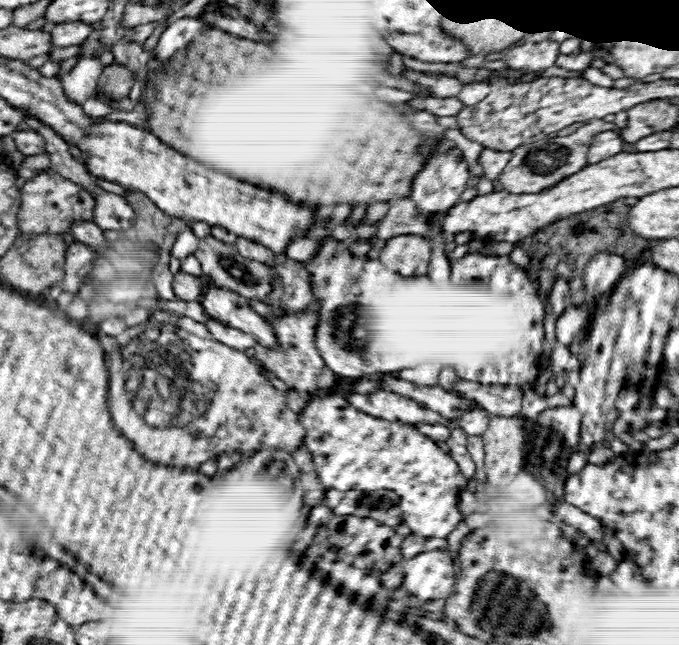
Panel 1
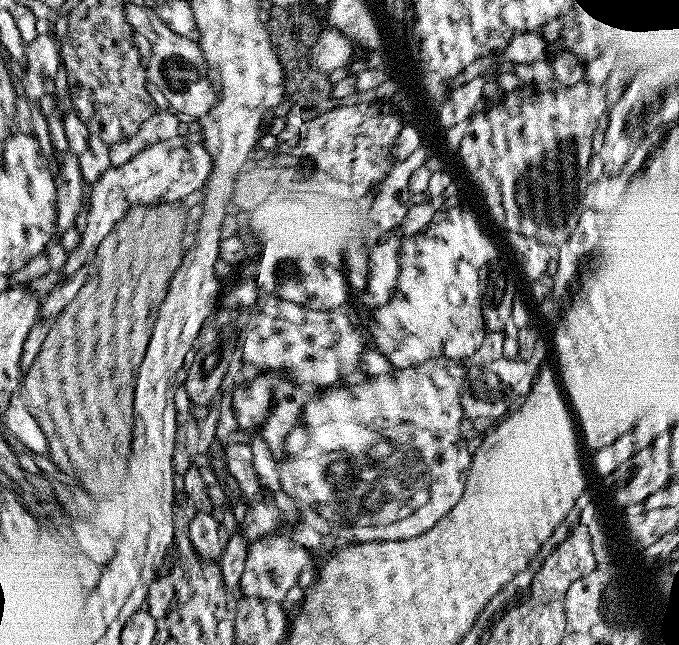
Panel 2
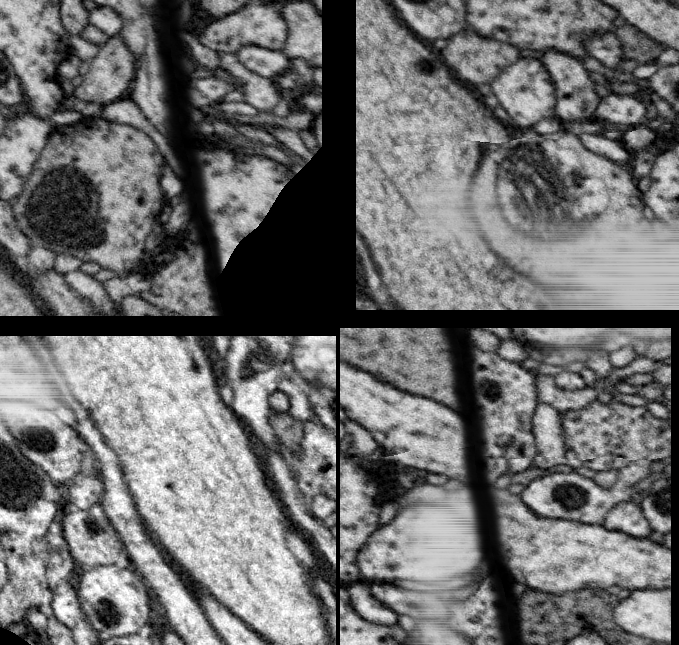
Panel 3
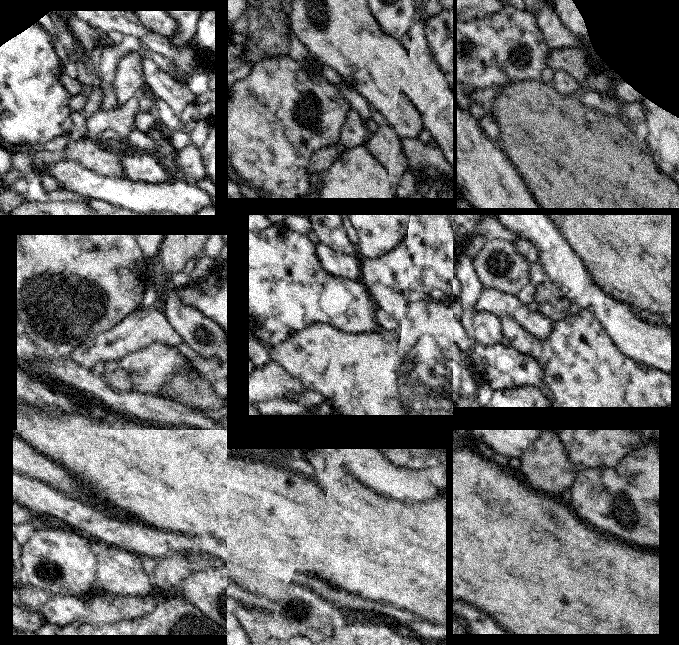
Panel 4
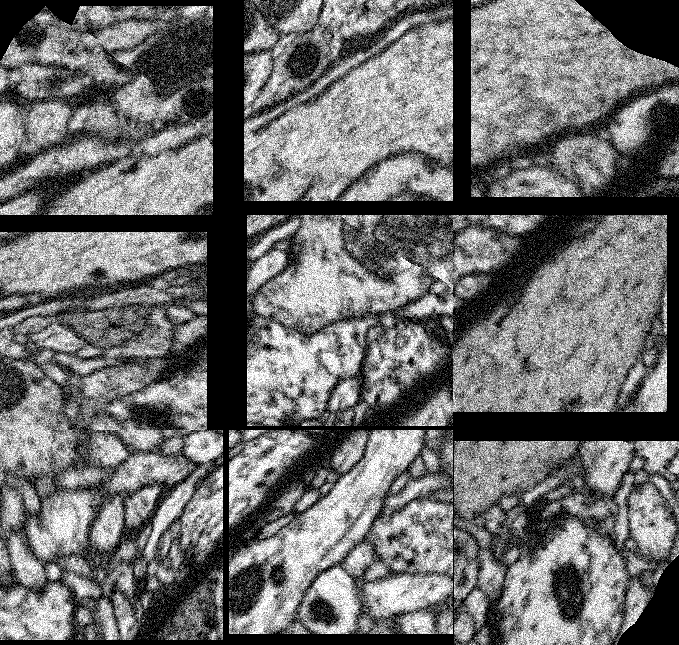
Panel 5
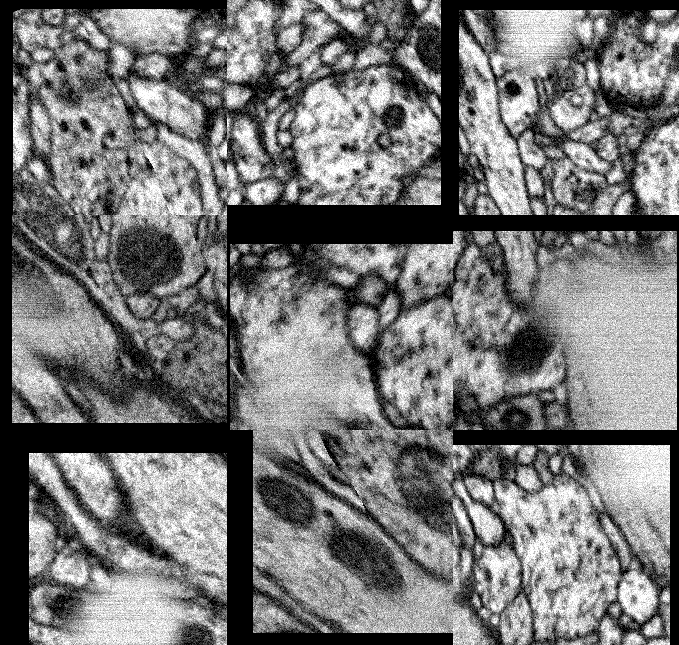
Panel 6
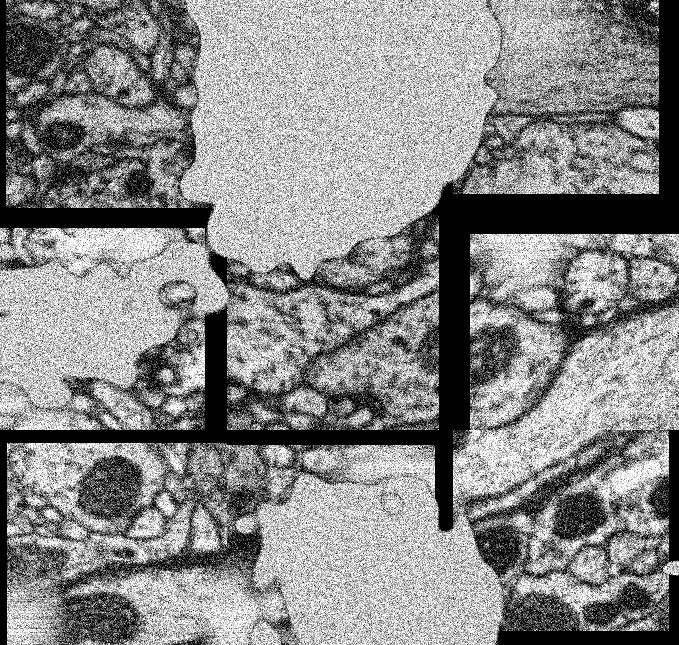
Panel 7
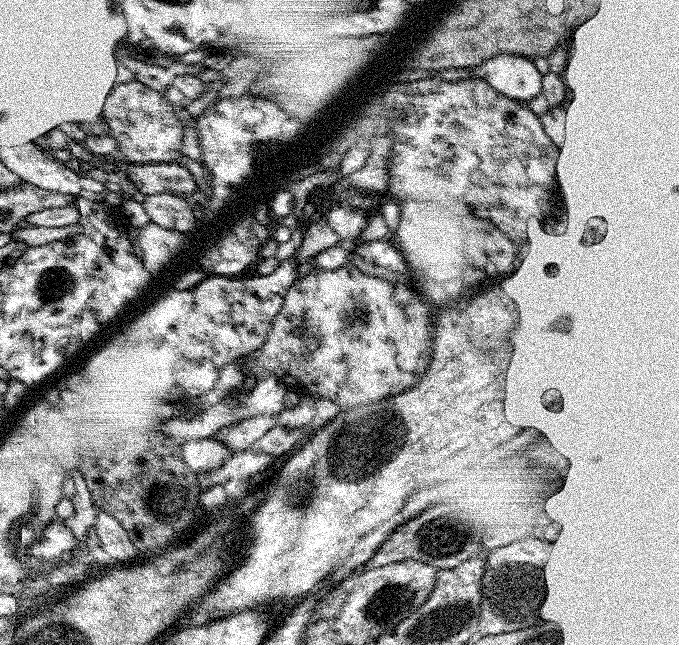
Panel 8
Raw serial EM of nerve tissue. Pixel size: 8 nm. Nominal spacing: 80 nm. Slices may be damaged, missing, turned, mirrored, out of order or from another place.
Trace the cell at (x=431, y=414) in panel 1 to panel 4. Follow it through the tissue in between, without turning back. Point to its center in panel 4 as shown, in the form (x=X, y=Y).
(x=338, y=265)

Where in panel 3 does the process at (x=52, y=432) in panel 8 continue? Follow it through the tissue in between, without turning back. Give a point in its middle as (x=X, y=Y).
(x=106, y=82)

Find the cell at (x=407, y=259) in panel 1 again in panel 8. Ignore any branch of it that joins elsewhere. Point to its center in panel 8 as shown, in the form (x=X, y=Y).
(x=164, y=210)

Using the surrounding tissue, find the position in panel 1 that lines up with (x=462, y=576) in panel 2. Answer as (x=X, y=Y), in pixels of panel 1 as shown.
(x=60, y=473)

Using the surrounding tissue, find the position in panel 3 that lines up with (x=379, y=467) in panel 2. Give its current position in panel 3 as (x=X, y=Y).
(x=559, y=204)

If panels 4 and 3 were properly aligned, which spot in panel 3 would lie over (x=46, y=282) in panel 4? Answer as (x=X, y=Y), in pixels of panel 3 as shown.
(x=94, y=219)

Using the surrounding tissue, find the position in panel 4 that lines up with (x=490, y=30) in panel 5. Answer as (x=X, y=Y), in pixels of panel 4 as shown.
(x=486, y=582)

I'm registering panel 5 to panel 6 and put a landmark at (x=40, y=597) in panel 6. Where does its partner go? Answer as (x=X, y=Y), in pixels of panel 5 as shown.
(x=26, y=86)

